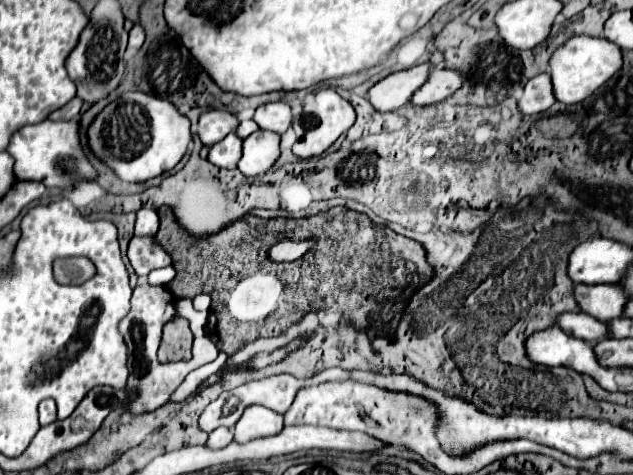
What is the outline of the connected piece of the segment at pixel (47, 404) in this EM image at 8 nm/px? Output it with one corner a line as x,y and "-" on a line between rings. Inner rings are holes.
43,399
39,403
39,423
41,425
49,425
57,419
57,413
55,413
55,401
53,399

